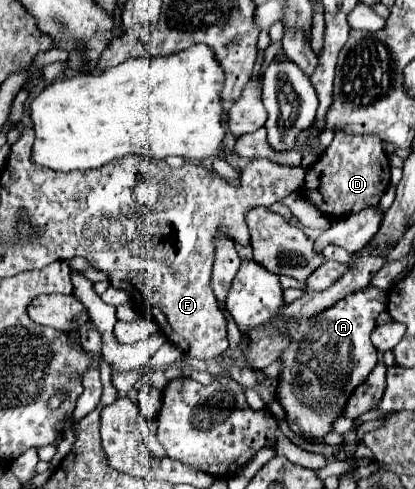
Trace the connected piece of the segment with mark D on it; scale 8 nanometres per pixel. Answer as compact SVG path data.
M336 133L326 153L306 171L302 197L322 215L338 219L358 213L364 207L378 205L390 183L390 159L376 135L344 135Z

